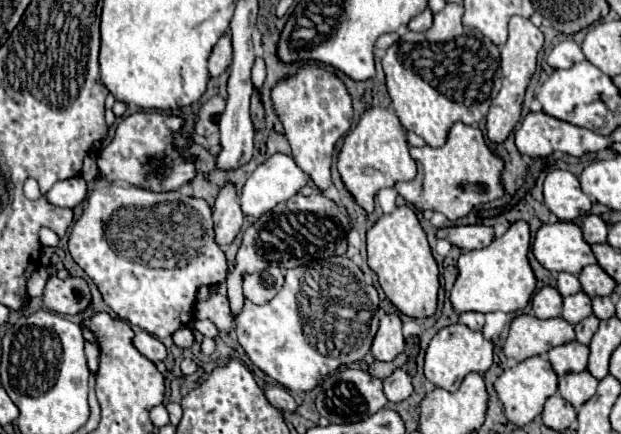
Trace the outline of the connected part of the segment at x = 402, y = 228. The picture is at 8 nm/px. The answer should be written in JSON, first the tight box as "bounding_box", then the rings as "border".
{"bounding_box":[366,206,438,318],"border":[[[400,206],[392,214],[380,216],[366,234],[368,266],[376,272],[388,300],[406,316],[428,318],[436,312],[438,302],[438,264],[428,246],[426,234],[412,208]]]}

